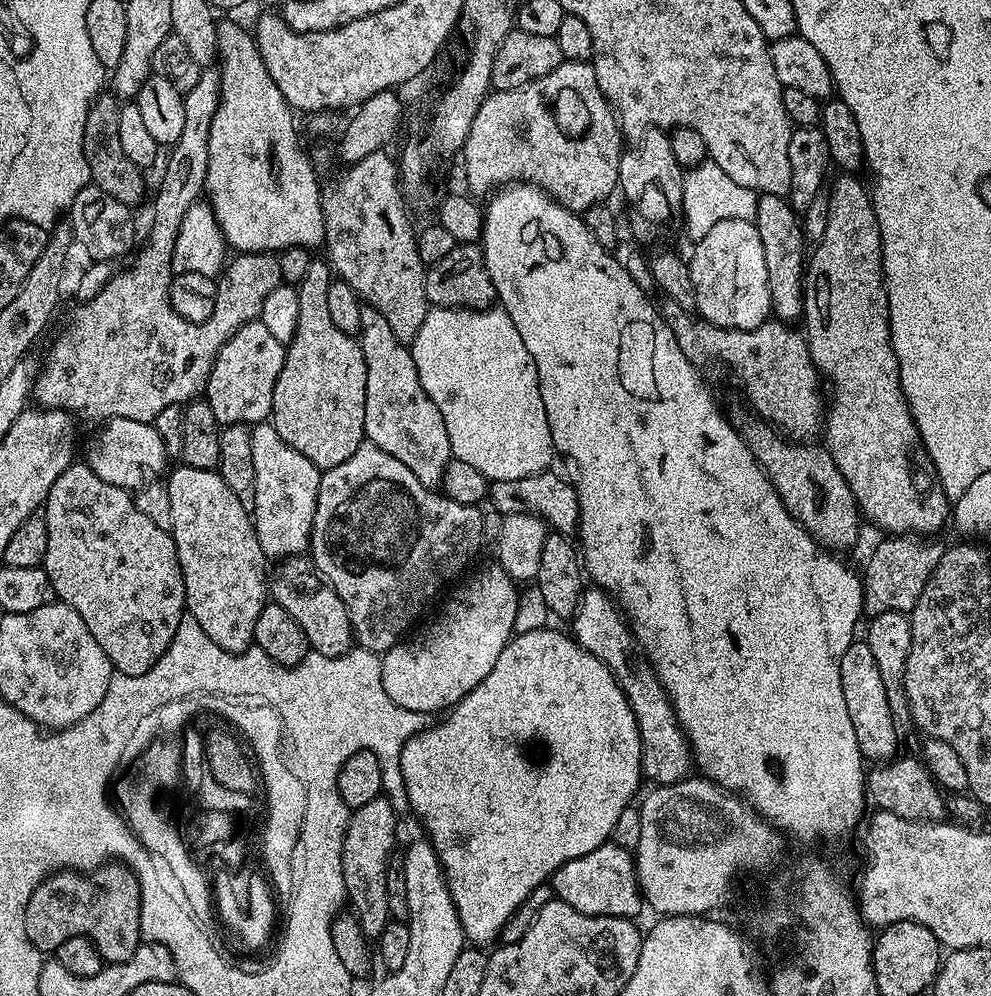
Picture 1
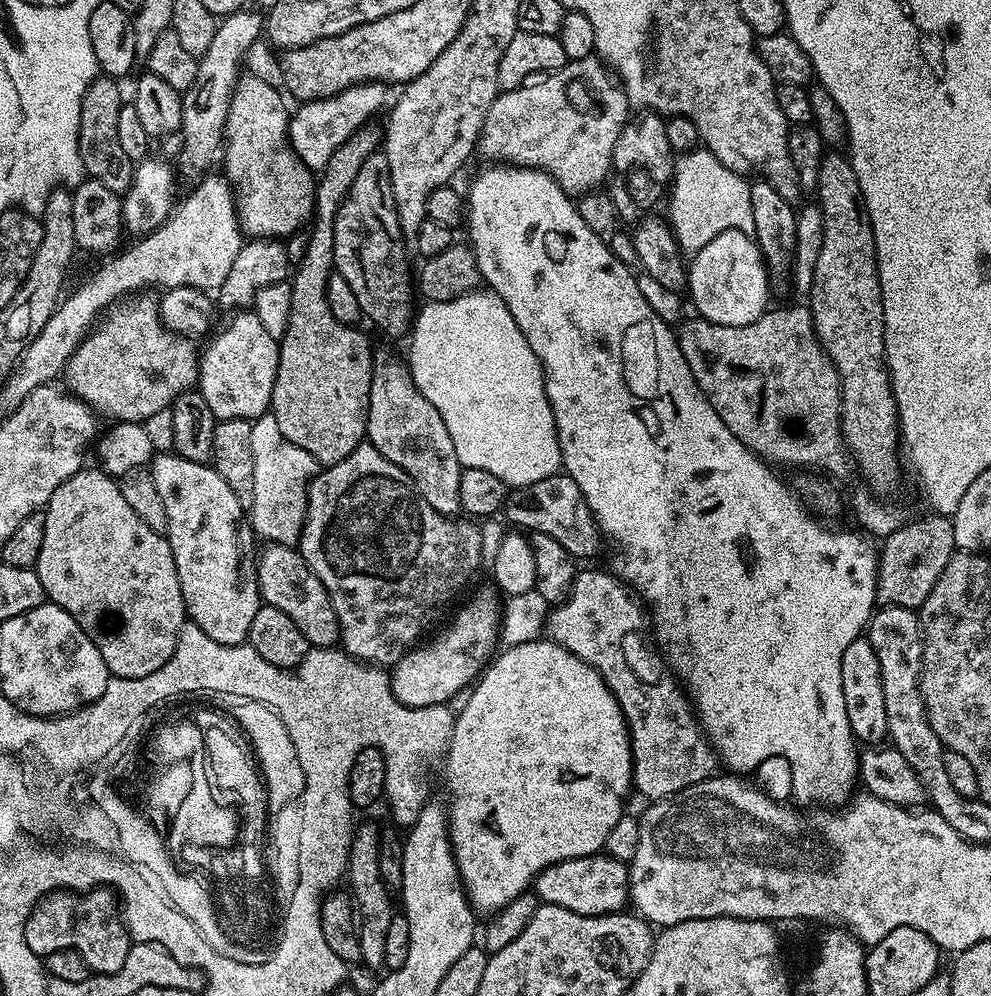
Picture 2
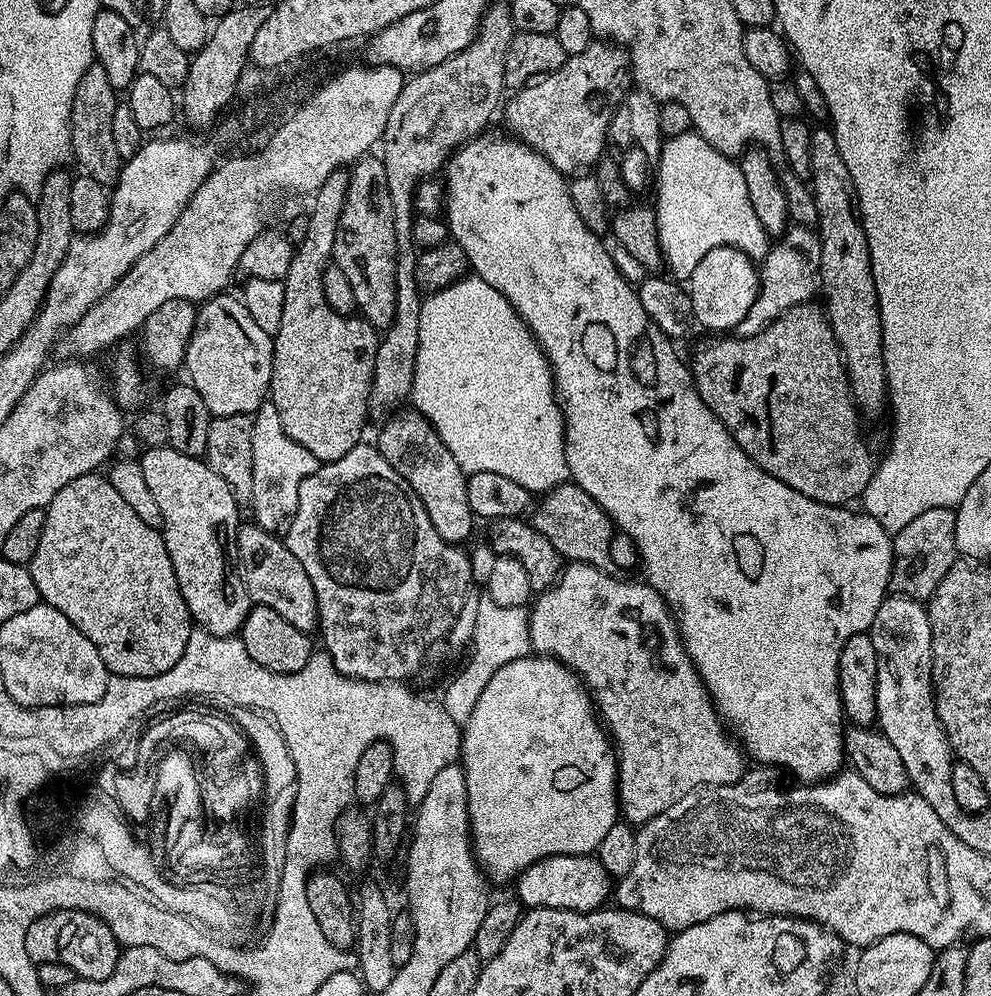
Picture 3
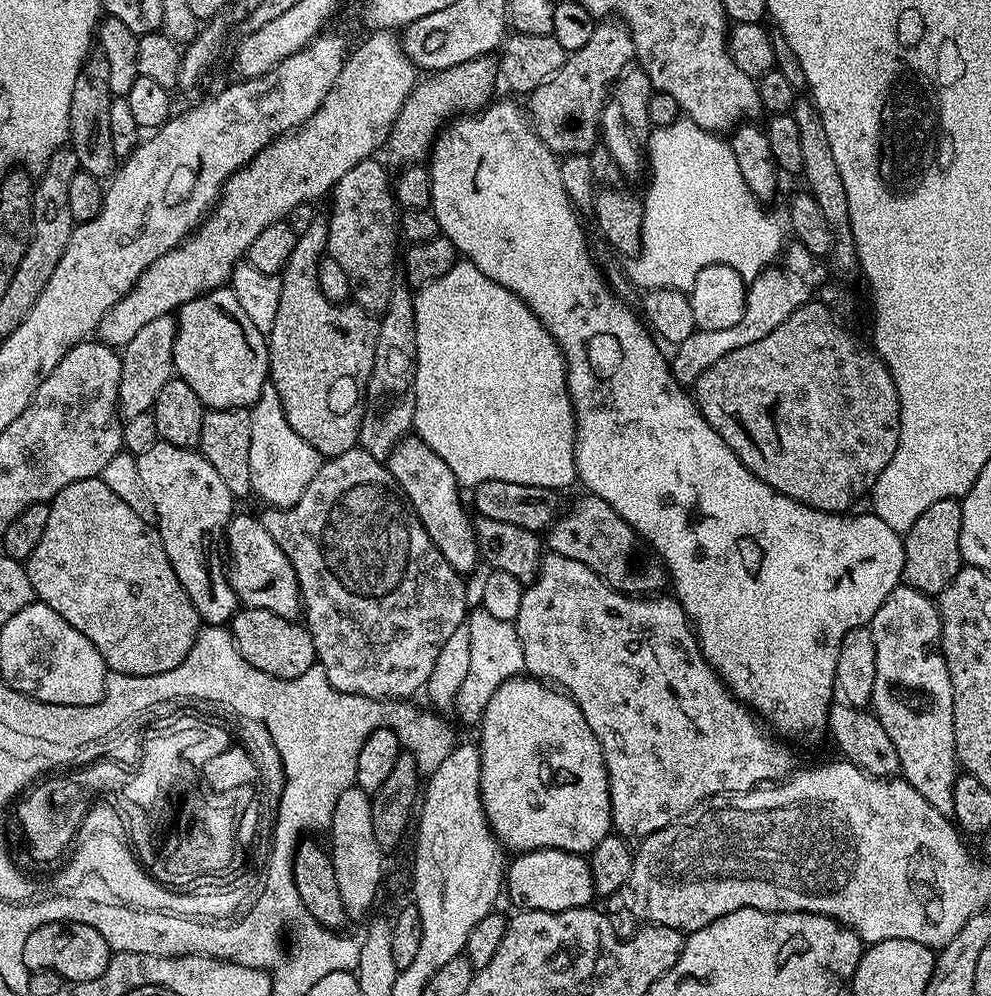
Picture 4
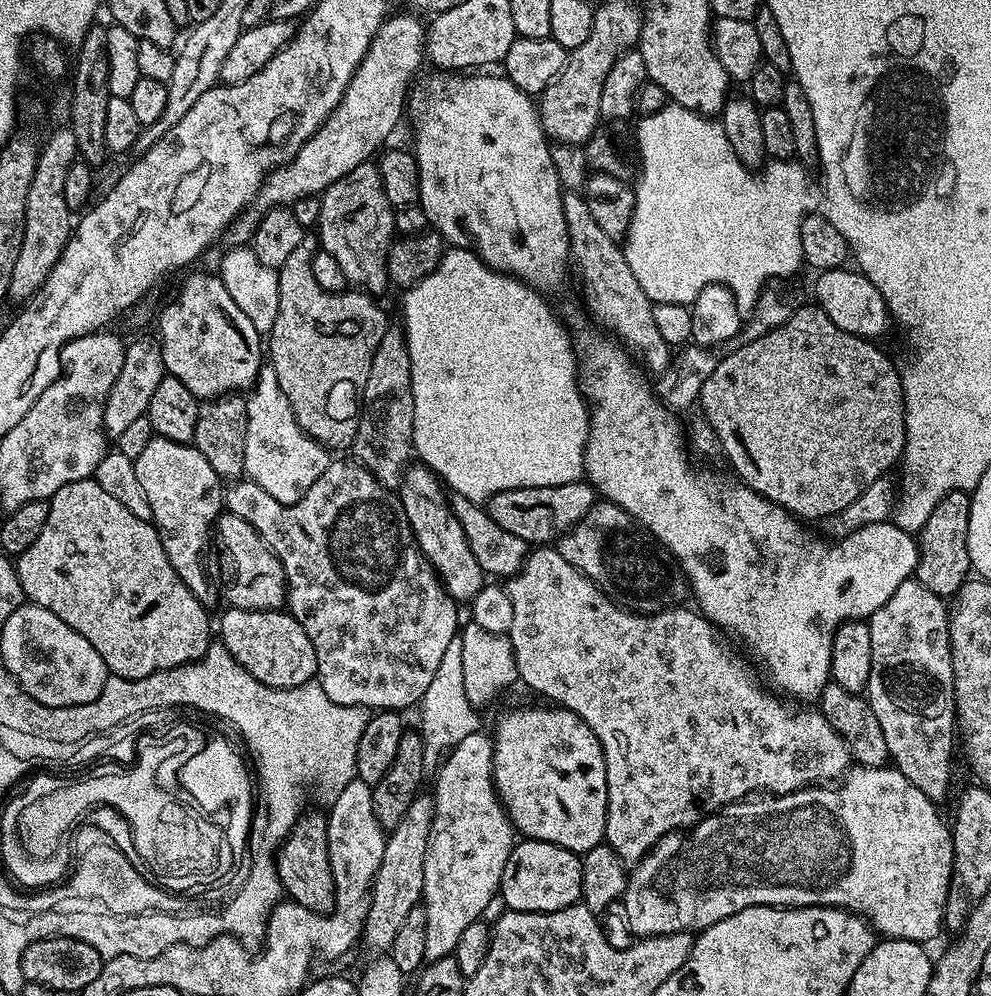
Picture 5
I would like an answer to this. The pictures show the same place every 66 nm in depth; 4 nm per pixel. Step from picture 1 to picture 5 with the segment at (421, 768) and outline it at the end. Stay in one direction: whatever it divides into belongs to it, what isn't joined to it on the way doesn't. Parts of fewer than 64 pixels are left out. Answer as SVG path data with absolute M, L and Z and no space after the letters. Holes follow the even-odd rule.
M559 706L544 707L548 708L508 712L497 722L492 741L492 777L496 783L496 793L500 795L500 802L508 811L513 829L521 837L545 840L571 852L583 854L604 840L608 787L602 746L594 730L590 730L590 726L586 726L586 722L578 718L578 714Z

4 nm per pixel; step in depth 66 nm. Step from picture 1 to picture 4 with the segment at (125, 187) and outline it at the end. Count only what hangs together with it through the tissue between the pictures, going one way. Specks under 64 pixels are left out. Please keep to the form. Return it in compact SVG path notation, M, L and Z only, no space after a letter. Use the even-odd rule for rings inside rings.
M98 50L91 51L74 82L70 100L71 130L69 147L78 157L81 171L96 179L109 177L116 168L110 133L110 106L114 99L110 90L110 62Z

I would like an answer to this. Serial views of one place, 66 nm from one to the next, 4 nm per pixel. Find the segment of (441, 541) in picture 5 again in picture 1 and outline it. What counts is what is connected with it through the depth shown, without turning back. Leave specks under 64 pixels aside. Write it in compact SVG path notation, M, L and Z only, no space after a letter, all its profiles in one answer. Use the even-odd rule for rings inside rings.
M365 306L362 310L362 326L358 333L362 346L362 354L366 358L366 422L364 434L367 443L378 446L378 450L386 450L390 458L398 458L422 486L436 490L444 483L444 471L452 459L450 434L446 434L446 422L442 422L442 414L438 414L438 406L422 390L422 382L418 378L418 366L414 366L414 358L409 345L398 342L394 338L394 330L390 330L390 322L378 314L378 310Z

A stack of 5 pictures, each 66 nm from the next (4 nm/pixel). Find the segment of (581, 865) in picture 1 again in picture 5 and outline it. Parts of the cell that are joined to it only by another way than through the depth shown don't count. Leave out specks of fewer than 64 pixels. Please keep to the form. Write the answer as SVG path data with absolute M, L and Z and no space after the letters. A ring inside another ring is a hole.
M521 839L513 843L506 870L502 870L499 899L514 912L553 912L568 908L580 900L582 890L581 857L545 840Z

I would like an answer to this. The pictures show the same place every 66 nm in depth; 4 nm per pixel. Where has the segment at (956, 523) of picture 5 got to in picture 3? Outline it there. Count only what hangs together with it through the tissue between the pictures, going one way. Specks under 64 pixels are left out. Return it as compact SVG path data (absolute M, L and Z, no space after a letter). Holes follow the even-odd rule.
M951 508L926 510L926 514L918 514L918 518L902 526L902 530L892 536L891 591L911 600L927 602L957 558L955 511Z

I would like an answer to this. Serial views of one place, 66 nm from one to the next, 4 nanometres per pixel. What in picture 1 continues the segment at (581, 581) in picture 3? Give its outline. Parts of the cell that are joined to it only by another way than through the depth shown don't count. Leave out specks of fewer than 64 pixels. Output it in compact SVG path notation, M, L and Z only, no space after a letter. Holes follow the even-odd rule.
M589 587L580 597L580 605L576 607L576 614L571 617L570 624L571 635L611 670L634 710L642 742L640 767L643 775L647 779L649 776L653 780L651 783L656 786L685 779L689 775L688 767L691 769L694 764L692 749L688 747L688 739L676 721L676 712L672 709L668 691L660 684L655 670L642 655L638 641L632 635L623 612L616 607L615 600L604 589Z

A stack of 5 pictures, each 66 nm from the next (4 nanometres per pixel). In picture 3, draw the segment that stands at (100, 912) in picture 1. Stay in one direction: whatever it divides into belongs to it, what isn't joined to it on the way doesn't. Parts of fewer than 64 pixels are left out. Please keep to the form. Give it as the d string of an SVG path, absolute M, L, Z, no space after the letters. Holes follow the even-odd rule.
M60 908L39 916L26 930L26 954L35 965L42 962L62 962L70 966L77 978L101 980L114 974L122 945L116 941L110 926L93 912L83 912L77 908Z

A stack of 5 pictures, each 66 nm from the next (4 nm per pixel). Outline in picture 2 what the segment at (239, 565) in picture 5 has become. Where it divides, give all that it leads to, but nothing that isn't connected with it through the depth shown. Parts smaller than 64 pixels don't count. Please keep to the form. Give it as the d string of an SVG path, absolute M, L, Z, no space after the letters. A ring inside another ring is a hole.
M265 543L259 549L256 562L256 581L261 601L287 614L294 626L306 634L309 645L314 648L331 648L340 639L340 623L334 614L328 592L309 573L306 562L295 547L286 544Z

